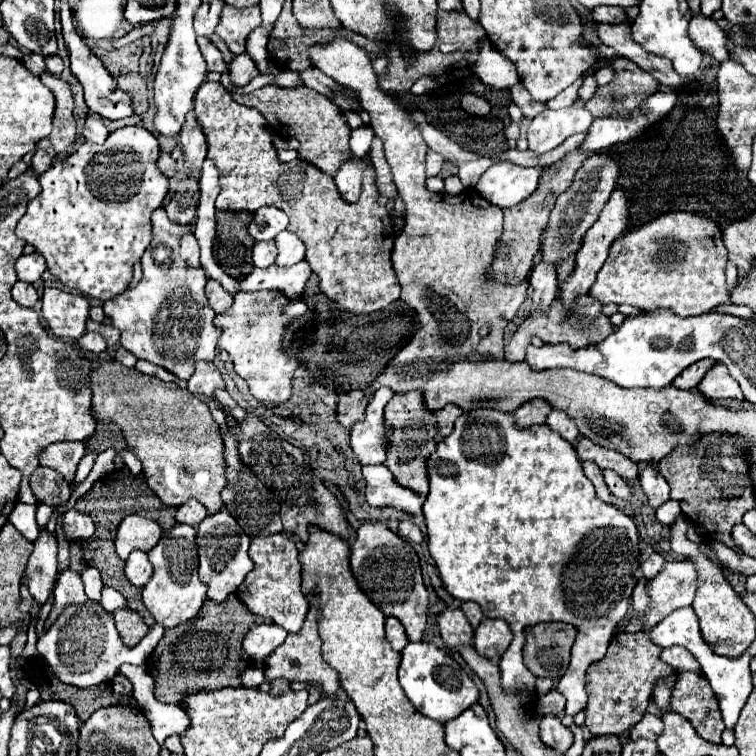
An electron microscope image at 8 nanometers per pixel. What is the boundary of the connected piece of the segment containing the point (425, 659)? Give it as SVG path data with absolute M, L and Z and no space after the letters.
M408 643L402 651L402 663L398 669L400 685L406 693L406 697L412 701L412 705L426 717L436 719L440 723L448 723L450 719L456 719L462 711L470 709L474 703L478 703L480 691L462 671L462 667L452 659L452 655L444 649L438 649L432 643Z

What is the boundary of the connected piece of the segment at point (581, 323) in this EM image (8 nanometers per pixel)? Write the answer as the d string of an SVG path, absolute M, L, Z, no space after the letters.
M590 295L576 299L572 311L568 313L564 311L560 299L556 299L556 307L552 307L548 315L532 315L520 325L520 329L512 335L510 343L504 347L504 359L510 363L524 361L524 349L532 337L540 337L544 343L568 343L570 347L586 347L586 343L600 343L600 339L606 339L608 333L614 331L610 319L600 309L602 309L602 303L598 303L596 299L590 299Z

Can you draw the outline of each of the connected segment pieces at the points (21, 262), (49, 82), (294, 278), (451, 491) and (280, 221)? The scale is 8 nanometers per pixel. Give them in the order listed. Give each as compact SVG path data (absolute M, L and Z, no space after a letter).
M32 253L32 255L22 255L16 261L16 275L20 281L34 283L40 279L40 275L46 271L46 261L42 255Z
M48 71L44 75L40 75L40 79L54 93L56 111L54 111L54 129L52 129L52 133L48 137L44 137L36 147L38 149L56 147L58 153L64 153L68 149L68 145L74 143L74 139L76 139L76 121L72 117L74 99L72 99L72 93L70 93L70 85L64 79L50 75Z
M306 261L294 265L294 267L266 267L266 269L254 269L246 279L236 281L228 277L224 271L214 277L218 279L226 291L262 291L262 289L278 289L284 291L290 299L302 299L304 297L304 285L308 277L312 275L312 269Z
M492 409L464 413L456 421L454 431L438 443L436 453L428 459L428 473L430 493L424 503L424 517L430 555L450 595L462 601L476 601L486 617L502 617L512 627L514 641L498 663L501 684L506 690L518 691L526 711L534 709L536 677L524 665L524 629L542 621L564 621L578 627L578 643L572 647L570 667L558 683L558 691L566 697L566 715L574 717L588 703L588 667L604 659L616 627L628 613L630 597L638 583L640 549L636 525L620 509L596 497L592 481L580 467L576 449L566 439L552 433L548 425L520 431L512 423L512 413Z
M262 207L250 223L250 235L256 241L270 241L288 227L288 217L276 207Z

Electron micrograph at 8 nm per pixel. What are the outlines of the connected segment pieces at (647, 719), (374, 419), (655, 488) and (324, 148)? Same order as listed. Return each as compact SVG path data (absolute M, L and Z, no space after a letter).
M646 713L642 717L642 721L638 721L630 731L628 731L628 739L630 741L638 741L638 739L648 739L648 741L656 741L656 737L660 735L660 731L664 729L662 719L658 715Z
M390 387L376 389L364 421L350 429L350 447L362 465L380 465L386 459L388 427L384 427L384 408L394 394Z
M652 465L640 469L638 479L640 479L640 485L644 487L644 493L648 495L652 507L660 507L664 501L668 501L670 487L668 487L666 479Z
M266 85L262 89L256 89L254 93L240 95L232 93L234 101L246 107L258 109L264 119L270 123L272 131L280 137L296 137L300 141L298 155L300 159L310 161L318 169L322 169L328 175L336 175L340 165L344 161L350 161L354 155L350 151L350 133L352 129L346 123L346 117L340 107L336 107L328 97L320 95L318 91L312 91L308 87L278 87L278 85Z

